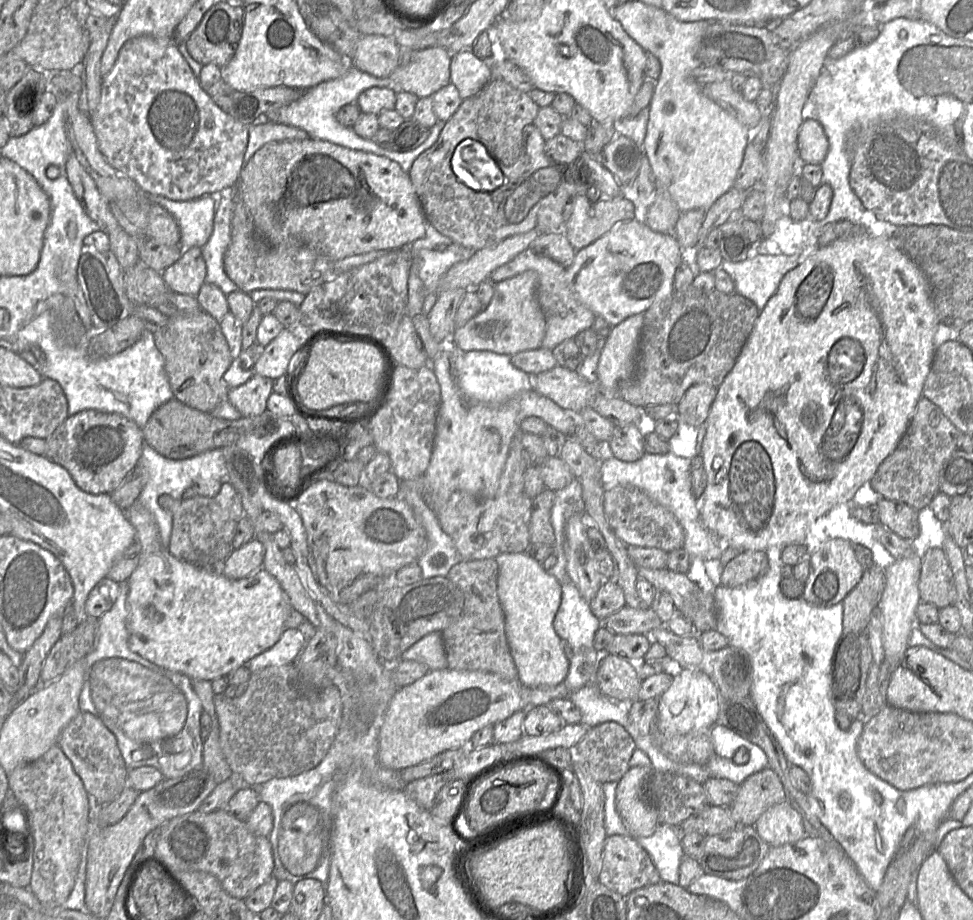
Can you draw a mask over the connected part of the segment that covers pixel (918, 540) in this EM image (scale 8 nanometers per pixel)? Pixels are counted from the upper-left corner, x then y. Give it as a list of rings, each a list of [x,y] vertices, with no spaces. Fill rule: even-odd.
[[[929,506],[918,511],[918,521],[919,534],[911,541],[914,550],[921,555],[927,549],[933,547],[942,548],[948,536],[947,523],[936,518]]]

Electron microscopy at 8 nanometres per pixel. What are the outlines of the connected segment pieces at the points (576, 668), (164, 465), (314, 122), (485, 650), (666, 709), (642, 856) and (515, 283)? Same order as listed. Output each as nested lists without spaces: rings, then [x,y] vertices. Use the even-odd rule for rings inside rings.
[[[572,581],[562,585],[562,598],[555,615],[553,627],[559,638],[564,642],[564,651],[569,660],[569,669],[563,683],[570,693],[575,692],[589,683],[595,683],[595,674],[601,654],[595,650],[593,639],[601,627],[602,620],[592,614],[589,603],[585,601]]]
[[[143,440],[142,453],[137,462],[137,468],[143,469],[146,477],[138,501],[153,515],[158,527],[161,544],[165,549],[168,549],[170,542],[172,515],[159,505],[159,497],[170,495],[174,499],[182,499],[184,491],[197,480],[215,479],[221,483],[228,482],[228,469],[222,448],[208,450],[182,460],[173,460],[162,456]]]
[[[352,66],[343,76],[325,81],[318,86],[304,91],[302,97],[297,101],[288,106],[282,107],[275,123],[300,128],[304,130],[310,138],[328,141],[353,150],[360,150],[370,152],[378,156],[384,156],[398,163],[403,171],[408,173],[415,159],[437,141],[445,121],[438,120],[430,129],[428,138],[420,146],[409,152],[392,152],[383,149],[372,139],[364,139],[358,136],[353,131],[353,128],[343,126],[336,119],[336,114],[341,107],[350,103],[355,103],[358,96],[363,91],[373,86],[390,88],[394,90],[396,94],[401,91],[400,87],[388,77],[377,78]]]
[[[495,558],[462,561],[450,568],[446,577],[463,592],[464,607],[461,615],[441,632],[447,668],[485,671],[504,680],[518,680],[505,634],[505,616],[497,595],[497,576]]]
[[[684,668],[674,676],[671,686],[659,697],[655,727],[665,735],[709,732],[717,723],[719,691],[710,677],[699,669]]]
[[[612,835],[608,836],[604,843],[598,881],[610,890],[627,897],[638,888],[660,882],[661,878],[648,852],[635,838]]]
[[[528,270],[495,283],[489,305],[464,326],[456,328],[451,343],[463,351],[491,351],[508,356],[541,347],[546,320],[536,296],[537,281],[537,274]]]

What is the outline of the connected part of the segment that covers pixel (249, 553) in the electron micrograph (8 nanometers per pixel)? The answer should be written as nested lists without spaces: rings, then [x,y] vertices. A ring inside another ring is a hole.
[[[252,539],[238,549],[233,549],[223,562],[223,575],[229,579],[250,576],[263,564],[263,545]]]

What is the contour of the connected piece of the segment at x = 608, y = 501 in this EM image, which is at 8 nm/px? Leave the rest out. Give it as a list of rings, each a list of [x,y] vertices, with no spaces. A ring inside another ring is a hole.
[[[618,485],[604,492],[603,505],[611,528],[625,545],[659,548],[667,553],[684,547],[684,530],[675,515],[642,490]]]

